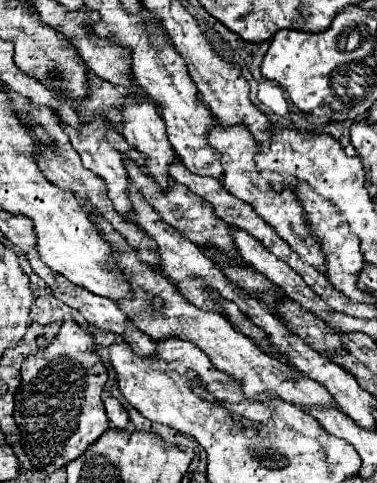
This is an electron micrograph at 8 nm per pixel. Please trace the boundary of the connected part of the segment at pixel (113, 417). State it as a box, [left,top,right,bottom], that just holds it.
[103,395,129,429]

